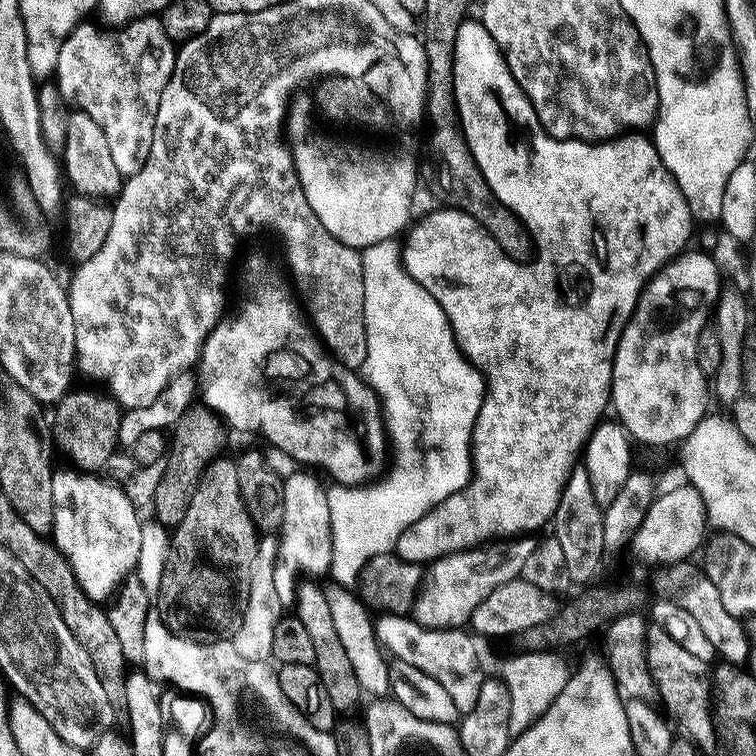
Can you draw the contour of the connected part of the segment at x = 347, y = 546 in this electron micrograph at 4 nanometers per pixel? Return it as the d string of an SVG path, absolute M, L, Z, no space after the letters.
M364 254L360 258L364 271L366 322L366 362L362 376L373 393L384 399L382 419L385 425L392 429L399 424L445 424L448 428L456 428L460 424L460 436L456 432L412 432L409 436L396 436L392 440L392 469L388 473L385 471L375 482L332 486L327 489L329 516L326 524L332 533L330 572L338 576L346 586L355 585L359 581L360 571L370 558L383 552L392 552L400 535L416 524L418 518L450 498L450 494L467 486L473 474L472 428L476 425L478 410L486 391L479 368L461 352L442 306L431 292L403 266L398 266L397 261L395 264L388 256L376 256L371 260L368 256L371 255Z

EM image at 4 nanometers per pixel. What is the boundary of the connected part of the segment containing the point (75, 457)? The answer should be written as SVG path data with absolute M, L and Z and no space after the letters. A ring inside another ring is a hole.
M72 390L66 393L53 409L54 422L51 423L50 431L55 447L68 456L75 469L88 474L105 469L109 458L117 451L119 445L122 409L116 400L104 396Z

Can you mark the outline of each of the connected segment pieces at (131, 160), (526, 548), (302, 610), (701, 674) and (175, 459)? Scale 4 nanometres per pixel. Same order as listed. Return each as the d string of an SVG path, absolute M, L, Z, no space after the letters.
M155 15L143 16L141 20L131 20L129 24L117 27L115 30L104 30L100 36L100 32L94 25L89 22L81 22L76 25L76 29L64 39L64 45L60 47L58 54L58 62L56 63L56 71L54 73L55 83L58 85L58 92L64 97L69 105L77 104L84 111L83 115L87 119L95 122L102 130L102 134L106 134L106 142L110 142L110 154L114 154L114 166L118 166L121 177L127 178L138 174L138 170L142 170L142 166L146 162L146 158L150 154L150 146L154 142L154 130L156 129L156 115L158 108L162 102L162 92L166 90L168 80L172 76L172 71L176 69L177 49L174 42L169 38L160 25L159 19Z
M525 534L505 539L503 542L489 543L483 550L455 552L441 560L431 561L423 573L419 591L416 593L415 621L424 629L459 629L467 625L476 607L486 597L523 573L526 558L530 558L537 543L535 535Z
M304 582L297 585L294 603L294 614L302 622L302 626L309 631L310 638L313 639L315 648L315 668L320 674L320 679L330 700L338 712L352 707L359 698L362 698L362 691L356 674L352 670L352 663L348 659L346 649L342 645L328 600L327 591L321 589L312 582Z
M655 626L655 627L656 628L651 627L647 631L647 661L648 661L649 668L651 668L652 676L656 681L656 687L658 689L659 695L662 698L664 696L669 708L676 711L677 718L680 719L682 723L684 723L685 730L683 731L687 733L687 735L690 737L691 741L697 746L697 748L703 750L705 753L707 753L707 751L712 752L716 748L716 726L718 730L718 724L717 721L716 724L714 721L712 721L712 712L714 716L714 700L712 704L712 680L710 677L708 677L709 665L705 663L705 661L696 658L694 654L690 654L690 650L686 650L686 646L680 646L673 636L671 636L670 634L666 634L664 632L663 627L660 626Z
M191 406L182 414L170 432L170 447L163 461L164 472L155 490L153 509L170 524L177 524L188 509L188 503L196 492L204 473L212 461L221 455L224 443L228 440L229 429L225 421L207 406Z

